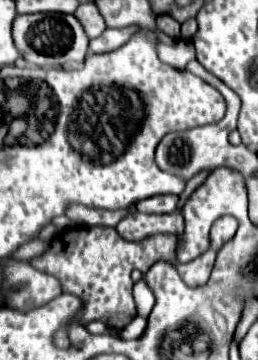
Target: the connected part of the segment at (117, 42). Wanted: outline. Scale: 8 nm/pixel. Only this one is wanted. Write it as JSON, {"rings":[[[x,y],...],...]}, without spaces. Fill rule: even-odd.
{"rings":[[[131,25],[131,27],[125,27],[125,29],[105,29],[105,33],[101,33],[101,37],[89,41],[89,49],[93,53],[113,51],[113,49],[121,47],[125,41],[129,41],[129,37],[133,37],[133,33],[137,33],[137,29],[141,29],[141,27]]]}

